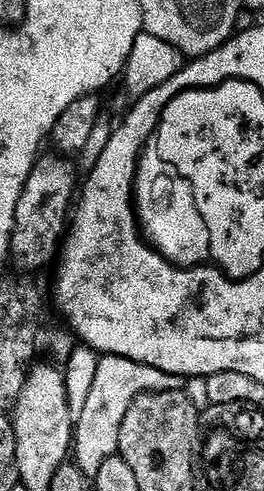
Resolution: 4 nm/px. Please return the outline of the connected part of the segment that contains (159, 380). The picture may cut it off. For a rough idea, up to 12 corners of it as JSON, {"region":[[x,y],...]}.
{"region":[[112,355],[97,359],[74,414],[74,460],[117,453],[119,416],[184,380]]}

